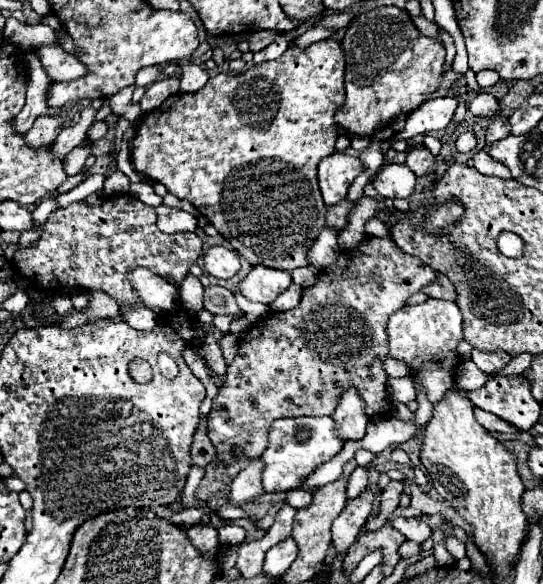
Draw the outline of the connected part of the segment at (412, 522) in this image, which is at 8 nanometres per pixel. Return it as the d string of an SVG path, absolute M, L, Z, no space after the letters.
M400 516L391 521L392 526L400 531L406 539L412 539L416 543L424 543L430 535L432 535L432 529L416 517L404 517Z

